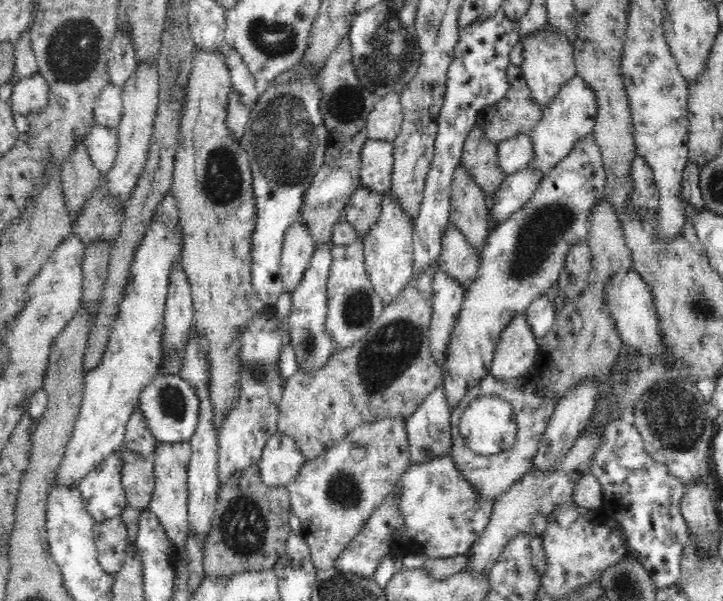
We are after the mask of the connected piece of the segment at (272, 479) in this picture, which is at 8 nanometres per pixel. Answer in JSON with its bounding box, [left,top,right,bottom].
[256,432,305,487]

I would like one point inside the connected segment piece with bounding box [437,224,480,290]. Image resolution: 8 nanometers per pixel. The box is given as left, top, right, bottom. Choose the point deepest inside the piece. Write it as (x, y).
(458, 258)

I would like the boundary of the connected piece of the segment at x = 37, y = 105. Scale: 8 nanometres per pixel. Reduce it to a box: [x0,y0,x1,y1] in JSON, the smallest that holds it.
[11,72,49,117]

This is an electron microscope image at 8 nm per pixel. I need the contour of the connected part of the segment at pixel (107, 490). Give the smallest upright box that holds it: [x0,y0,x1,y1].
[79,452,129,523]

